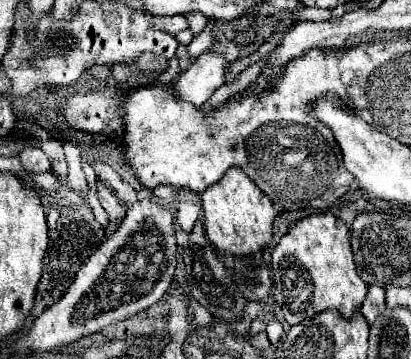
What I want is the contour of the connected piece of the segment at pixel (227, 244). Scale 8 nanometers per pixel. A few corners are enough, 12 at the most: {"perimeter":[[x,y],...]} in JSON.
{"perimeter":[[241,168],[201,194],[217,252],[271,242],[273,202]]}

